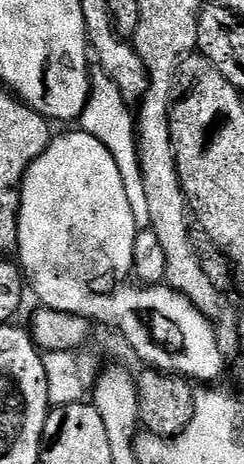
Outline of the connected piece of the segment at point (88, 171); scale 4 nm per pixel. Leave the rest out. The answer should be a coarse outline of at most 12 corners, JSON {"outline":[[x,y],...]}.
{"outline":[[62,134],[20,191],[43,307],[118,326],[150,368],[222,374],[215,324],[126,282],[140,225],[97,134]]}

